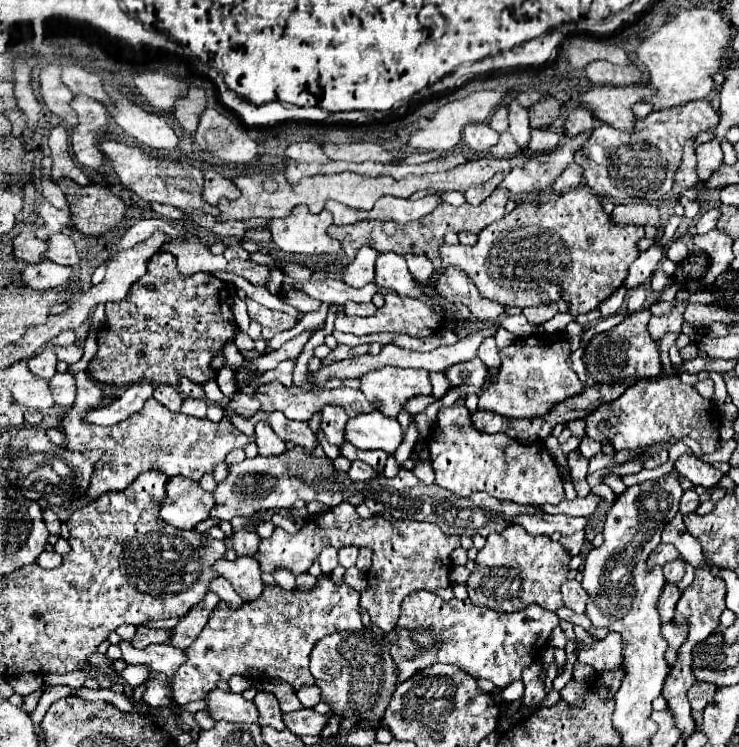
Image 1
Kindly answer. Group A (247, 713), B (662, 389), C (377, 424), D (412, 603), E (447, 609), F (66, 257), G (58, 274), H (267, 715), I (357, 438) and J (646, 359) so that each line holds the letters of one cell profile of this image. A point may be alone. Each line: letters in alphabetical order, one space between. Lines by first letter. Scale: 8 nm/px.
A
B
C I
D E
F
G
H
J

